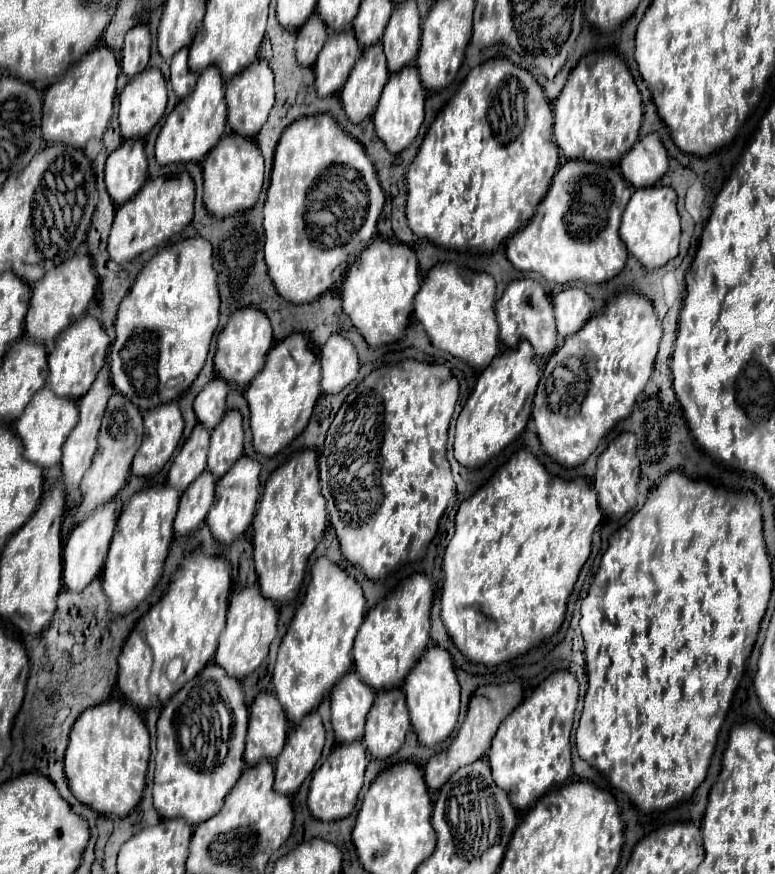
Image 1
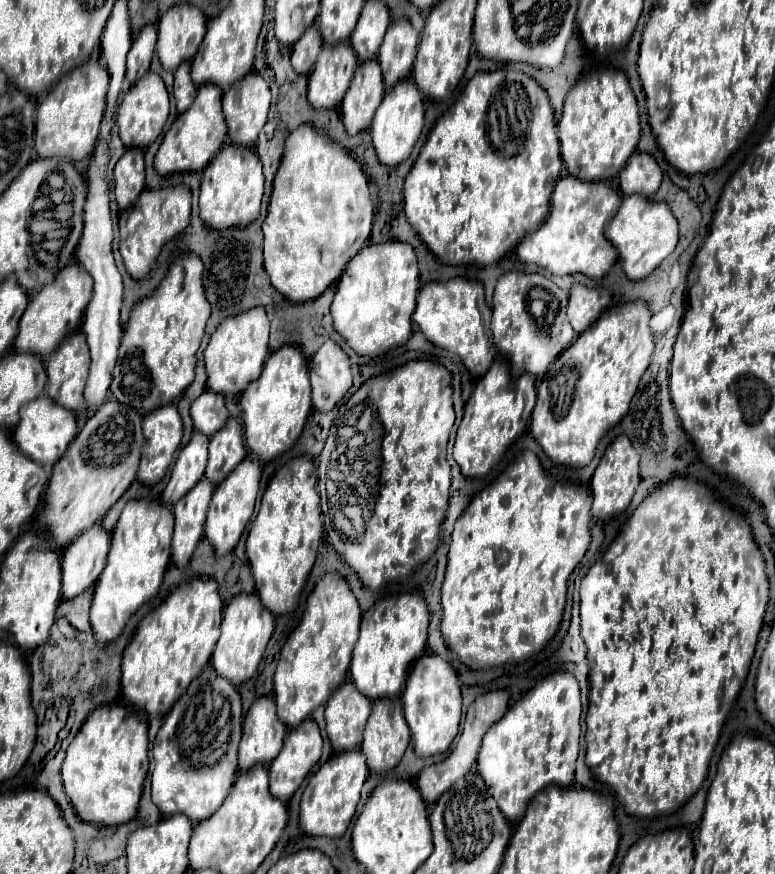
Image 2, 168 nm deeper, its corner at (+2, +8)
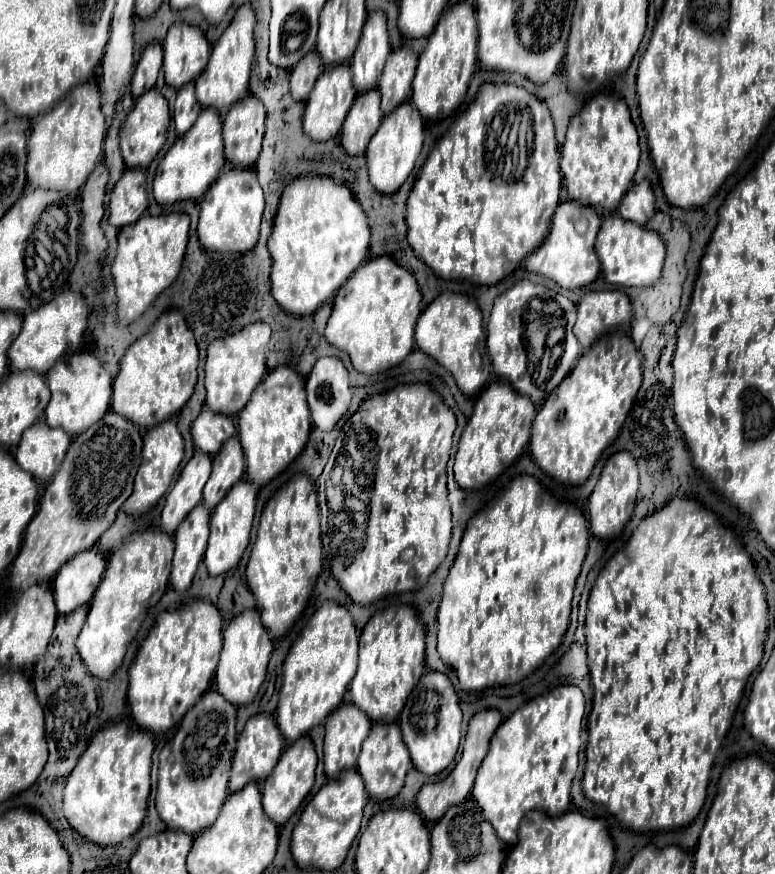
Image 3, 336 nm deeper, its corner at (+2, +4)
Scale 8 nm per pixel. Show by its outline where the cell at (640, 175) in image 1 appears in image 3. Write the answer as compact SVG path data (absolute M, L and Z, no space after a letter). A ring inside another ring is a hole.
M648 179L634 183L628 193L622 197L618 213L620 217L634 221L638 225L646 225L646 221L654 215L656 207L654 207L654 191L652 191L652 183Z

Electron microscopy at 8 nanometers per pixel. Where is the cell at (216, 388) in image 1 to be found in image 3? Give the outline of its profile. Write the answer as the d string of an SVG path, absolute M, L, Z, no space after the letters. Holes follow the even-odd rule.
M208 407L202 409L202 413L192 423L192 437L196 449L216 455L216 451L222 447L226 439L230 439L236 433L234 421L228 415L214 413Z

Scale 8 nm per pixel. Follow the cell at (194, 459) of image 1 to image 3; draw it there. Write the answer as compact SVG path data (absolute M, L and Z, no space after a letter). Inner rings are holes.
M196 451L180 471L180 477L168 493L162 509L162 529L166 533L174 533L190 509L202 501L202 489L210 477L210 461L208 453Z

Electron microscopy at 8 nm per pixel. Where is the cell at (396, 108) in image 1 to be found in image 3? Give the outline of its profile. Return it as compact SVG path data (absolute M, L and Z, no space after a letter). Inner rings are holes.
M400 103L400 107L396 107L396 111L388 113L382 119L380 129L370 139L370 145L366 149L370 183L376 187L376 191L380 191L380 193L398 191L398 187L406 181L406 177L414 169L414 163L422 149L422 141L424 141L422 117L416 111L416 107L412 107L412 103Z

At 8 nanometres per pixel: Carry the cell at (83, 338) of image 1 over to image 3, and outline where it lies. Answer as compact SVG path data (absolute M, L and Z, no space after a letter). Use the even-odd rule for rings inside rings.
M78 351L64 355L52 371L46 375L48 387L50 387L50 403L46 407L46 423L50 427L62 427L68 431L68 435L78 435L80 431L86 431L90 425L94 425L98 419L104 417L104 413L110 407L110 395L112 395L112 375L104 371L104 367L98 363L98 359L88 351Z

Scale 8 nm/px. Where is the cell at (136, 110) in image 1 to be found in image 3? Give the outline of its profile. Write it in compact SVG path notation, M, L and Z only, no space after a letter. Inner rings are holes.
M150 89L140 95L120 125L120 151L126 167L142 167L146 169L150 161L158 155L158 151L166 143L166 133L170 127L170 107L166 97L158 89Z

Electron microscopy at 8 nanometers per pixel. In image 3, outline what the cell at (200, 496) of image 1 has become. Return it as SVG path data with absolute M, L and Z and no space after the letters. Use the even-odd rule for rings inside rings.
M200 503L200 507L192 509L174 533L176 553L172 561L170 585L176 591L186 591L190 587L196 567L204 557L208 541L208 521L210 509L204 503Z

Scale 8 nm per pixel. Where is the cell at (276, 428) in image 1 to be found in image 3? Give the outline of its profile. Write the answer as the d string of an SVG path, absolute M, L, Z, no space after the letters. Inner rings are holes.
M280 365L272 369L256 387L246 407L238 413L238 437L246 455L246 479L256 485L266 485L280 475L304 449L312 429L310 411L306 403L304 379L292 367Z

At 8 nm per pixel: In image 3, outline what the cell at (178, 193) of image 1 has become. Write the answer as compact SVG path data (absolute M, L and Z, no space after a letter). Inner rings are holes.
M144 213L136 223L120 229L118 253L112 261L120 323L132 323L134 319L138 319L146 311L146 307L176 279L188 243L188 227L188 213Z

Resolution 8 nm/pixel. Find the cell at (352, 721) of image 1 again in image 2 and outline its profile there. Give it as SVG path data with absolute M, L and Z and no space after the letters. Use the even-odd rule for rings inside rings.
M352 681L340 685L326 703L326 733L334 753L360 747L364 723L372 711L372 701L356 691Z

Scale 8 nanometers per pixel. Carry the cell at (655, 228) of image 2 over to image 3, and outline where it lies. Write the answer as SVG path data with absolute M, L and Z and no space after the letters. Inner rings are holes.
M614 213L602 221L596 239L596 253L600 257L602 271L608 283L616 283L624 287L646 287L658 283L662 277L666 243L658 231L650 231L636 223L628 223Z

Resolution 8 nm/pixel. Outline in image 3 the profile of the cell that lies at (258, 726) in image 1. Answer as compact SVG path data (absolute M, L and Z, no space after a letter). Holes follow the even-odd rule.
M258 713L248 719L244 731L238 735L238 747L232 763L232 773L230 773L230 791L238 791L244 787L248 781L258 781L262 783L270 773L272 767L278 763L280 753L282 753L284 737L280 735L280 729L276 727L276 719L270 713Z

